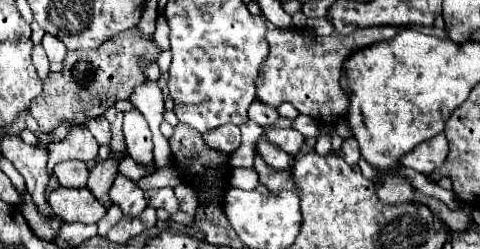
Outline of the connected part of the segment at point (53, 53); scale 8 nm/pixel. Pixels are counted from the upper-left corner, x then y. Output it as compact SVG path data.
M44 35L42 39L42 47L46 49L46 55L50 61L62 61L66 57L66 47L60 39L56 39L54 35Z

